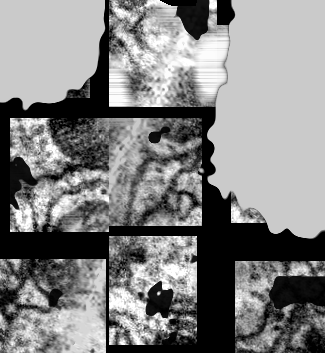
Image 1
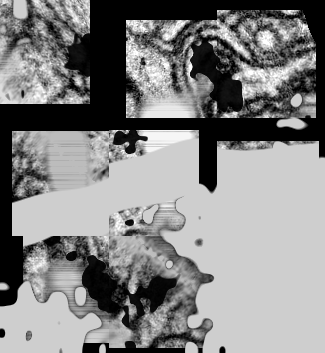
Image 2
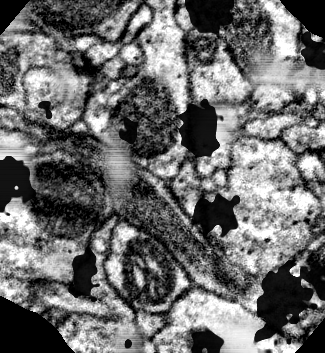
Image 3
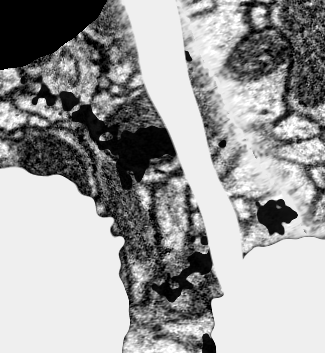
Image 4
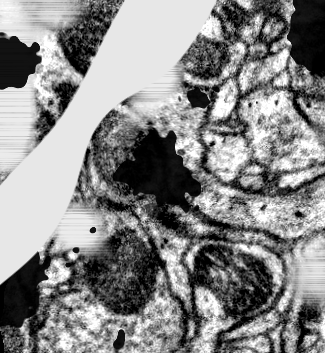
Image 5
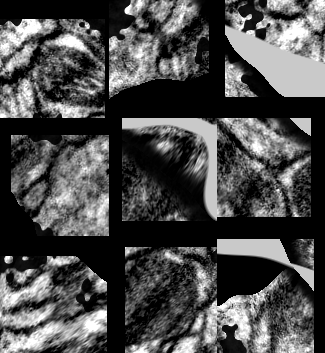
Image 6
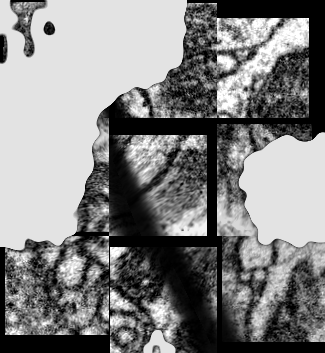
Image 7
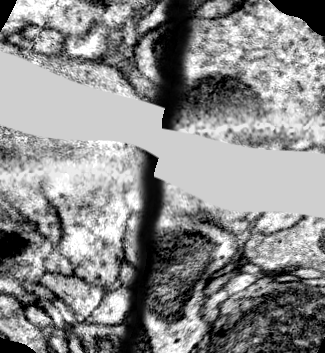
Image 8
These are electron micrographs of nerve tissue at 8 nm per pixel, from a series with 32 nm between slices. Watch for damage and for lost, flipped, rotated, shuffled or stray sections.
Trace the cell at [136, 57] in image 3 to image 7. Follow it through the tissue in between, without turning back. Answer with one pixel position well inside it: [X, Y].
[240, 153]

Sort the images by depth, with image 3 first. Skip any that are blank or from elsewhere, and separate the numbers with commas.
3, 1, 4, 6, 8, 5, 2, 7

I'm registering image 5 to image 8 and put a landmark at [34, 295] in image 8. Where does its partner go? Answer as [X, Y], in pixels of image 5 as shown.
[282, 37]

